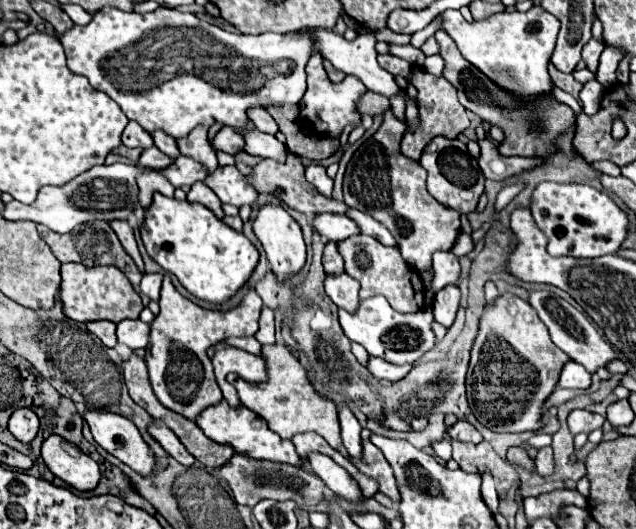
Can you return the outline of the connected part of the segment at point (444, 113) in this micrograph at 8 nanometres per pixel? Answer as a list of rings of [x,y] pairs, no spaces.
[[[379,54],[377,56],[379,66],[385,68],[387,72],[391,72],[393,76],[403,76],[409,84],[413,84],[417,88],[417,108],[419,108],[419,124],[417,126],[409,126],[405,120],[405,134],[401,138],[401,152],[409,158],[409,160],[419,160],[423,148],[427,146],[427,142],[435,136],[445,136],[445,138],[457,138],[459,132],[463,132],[465,128],[469,128],[469,118],[467,112],[463,108],[463,104],[459,104],[457,100],[457,92],[451,86],[451,82],[447,82],[443,76],[433,76],[425,70],[421,70],[419,66],[411,66],[407,60],[395,58],[391,54]]]

